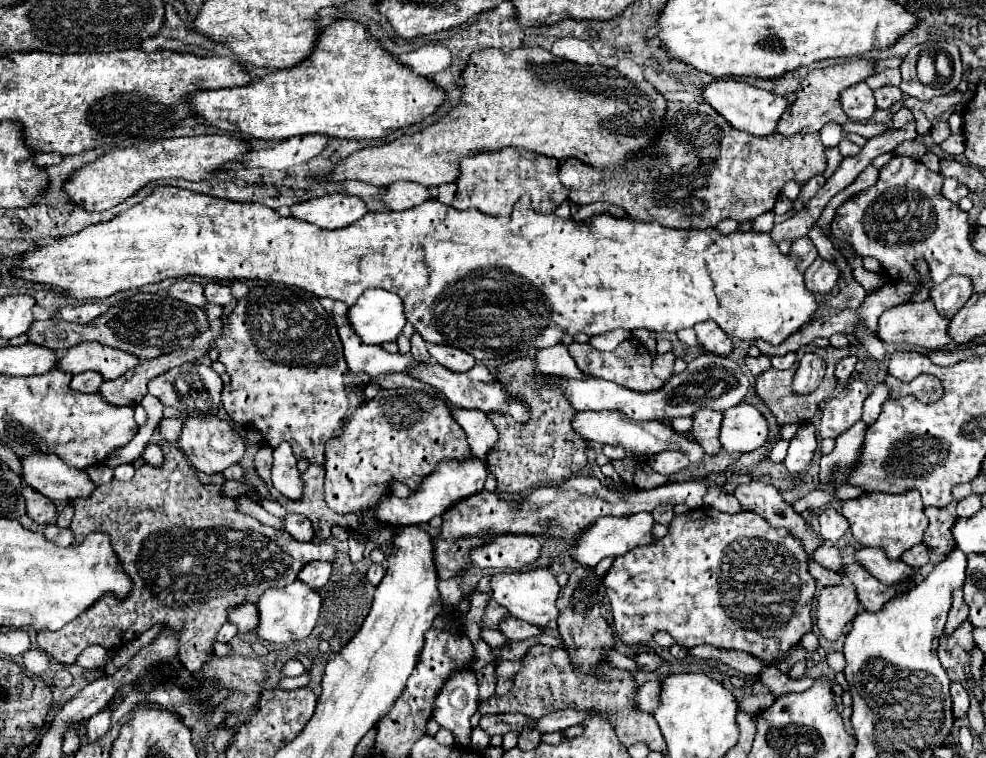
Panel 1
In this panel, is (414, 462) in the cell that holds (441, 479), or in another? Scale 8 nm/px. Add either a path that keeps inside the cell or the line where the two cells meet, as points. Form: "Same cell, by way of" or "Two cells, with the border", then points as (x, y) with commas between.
Two cells, with the border (411, 491), (418, 490), (422, 480), (433, 474), (440, 462), (446, 460), (466, 461), (468, 458), (473, 457)

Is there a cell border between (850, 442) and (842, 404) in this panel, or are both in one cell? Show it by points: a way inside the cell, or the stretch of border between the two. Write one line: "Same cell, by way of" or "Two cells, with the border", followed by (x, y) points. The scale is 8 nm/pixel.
Two cells, with the border (835, 439), (841, 437), (843, 433), (846, 433), (846, 430), (849, 430), (856, 422), (859, 422), (861, 419)

